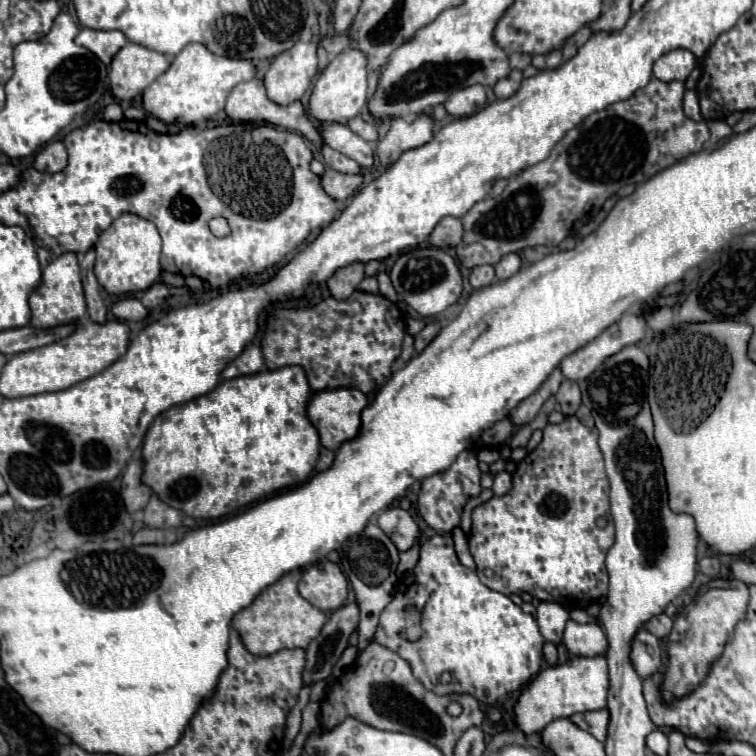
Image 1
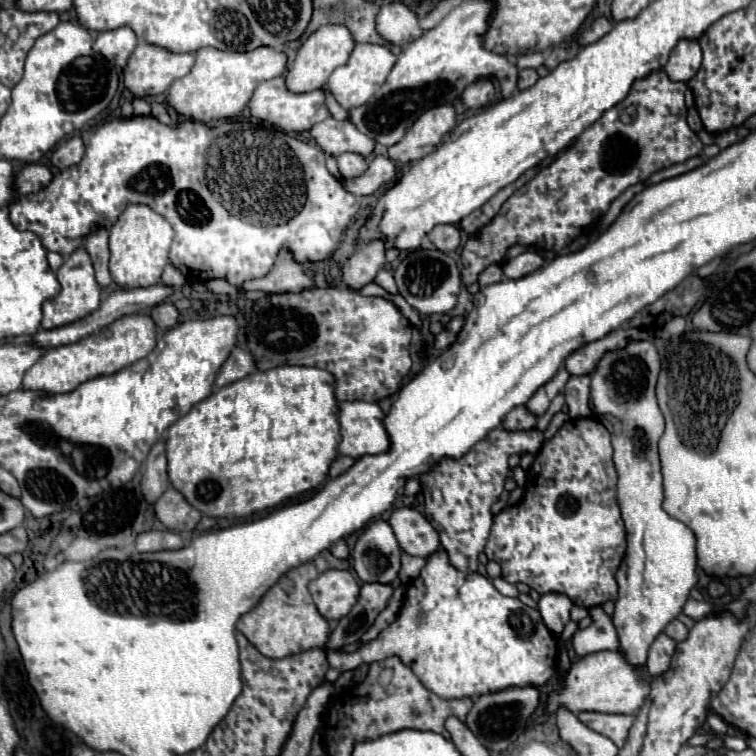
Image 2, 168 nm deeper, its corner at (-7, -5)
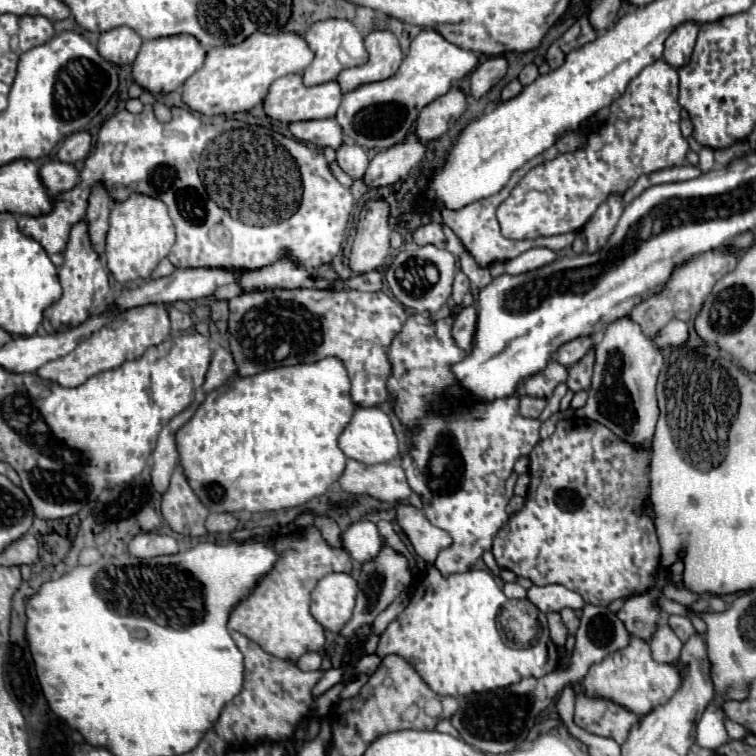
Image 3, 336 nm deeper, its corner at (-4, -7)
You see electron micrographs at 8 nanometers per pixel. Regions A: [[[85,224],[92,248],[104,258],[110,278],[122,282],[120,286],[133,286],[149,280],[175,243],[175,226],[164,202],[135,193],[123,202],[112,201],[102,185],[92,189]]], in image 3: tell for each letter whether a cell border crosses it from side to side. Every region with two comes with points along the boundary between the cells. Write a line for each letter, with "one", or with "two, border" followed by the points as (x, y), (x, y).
A: two, border (114, 201), (109, 212), (108, 229), (102, 253), (103, 257)

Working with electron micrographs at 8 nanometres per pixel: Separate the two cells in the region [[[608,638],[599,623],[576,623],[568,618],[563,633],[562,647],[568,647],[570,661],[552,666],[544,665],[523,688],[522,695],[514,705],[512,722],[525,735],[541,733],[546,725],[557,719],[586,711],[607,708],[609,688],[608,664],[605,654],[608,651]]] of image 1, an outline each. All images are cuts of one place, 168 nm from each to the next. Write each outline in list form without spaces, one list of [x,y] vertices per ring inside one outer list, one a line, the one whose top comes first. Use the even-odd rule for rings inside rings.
[[[568,618],[563,633],[562,647],[568,647],[568,655],[593,657],[605,656],[608,651],[608,638],[599,623],[576,623]]]
[[[570,655],[570,661],[552,666],[544,665],[523,688],[522,695],[514,705],[512,722],[525,735],[541,733],[546,725],[557,719],[586,711],[607,708],[609,688],[608,664],[605,656],[581,657]]]

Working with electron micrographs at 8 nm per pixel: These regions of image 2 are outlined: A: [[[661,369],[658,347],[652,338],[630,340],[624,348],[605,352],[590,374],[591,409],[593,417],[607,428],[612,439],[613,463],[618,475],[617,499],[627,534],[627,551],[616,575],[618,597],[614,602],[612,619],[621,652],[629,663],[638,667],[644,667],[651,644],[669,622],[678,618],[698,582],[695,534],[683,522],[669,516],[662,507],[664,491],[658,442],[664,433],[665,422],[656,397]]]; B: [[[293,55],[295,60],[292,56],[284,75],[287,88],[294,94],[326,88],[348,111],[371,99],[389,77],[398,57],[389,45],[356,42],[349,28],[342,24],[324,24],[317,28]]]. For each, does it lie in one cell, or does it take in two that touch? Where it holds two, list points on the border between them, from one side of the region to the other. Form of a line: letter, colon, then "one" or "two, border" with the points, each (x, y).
A: one
B: two, border (357, 42), (347, 61), (343, 65), (339, 65), (328, 76), (325, 87)

